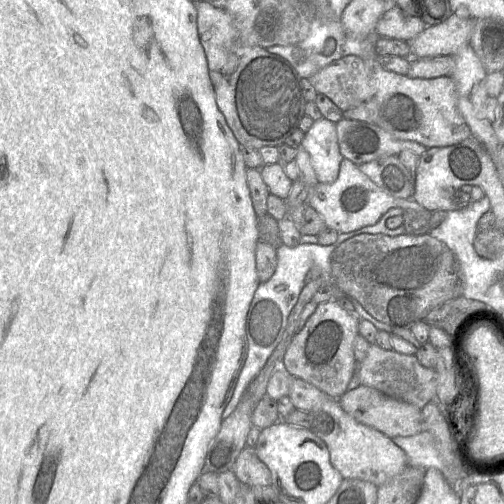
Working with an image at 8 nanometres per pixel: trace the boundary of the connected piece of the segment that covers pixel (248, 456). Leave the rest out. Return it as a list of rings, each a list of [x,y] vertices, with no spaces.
[[[246,446],[239,454],[232,471],[241,484],[249,487],[272,484],[271,473],[258,458],[255,448]]]

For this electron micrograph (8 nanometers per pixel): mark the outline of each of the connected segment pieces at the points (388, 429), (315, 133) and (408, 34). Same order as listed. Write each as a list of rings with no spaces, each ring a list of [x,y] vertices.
[[[360,385],[354,390],[346,391],[339,399],[342,409],[357,422],[373,428],[389,438],[413,436],[420,430],[421,409],[406,402],[391,398],[380,391]]]
[[[324,117],[313,122],[300,147],[308,152],[319,183],[333,183],[344,159],[337,141],[336,123]]]
[[[394,6],[387,10],[378,20],[375,33],[379,37],[410,41],[425,28],[419,17],[413,17]]]

